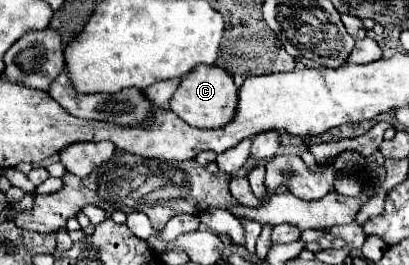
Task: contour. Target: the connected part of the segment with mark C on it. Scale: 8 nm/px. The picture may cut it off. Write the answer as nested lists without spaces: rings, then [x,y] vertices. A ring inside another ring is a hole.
[[[200,65],[192,73],[188,73],[170,101],[170,109],[180,119],[184,119],[192,127],[206,127],[206,129],[228,125],[234,119],[236,107],[238,107],[238,87],[234,85],[232,77],[216,65],[210,67]]]

